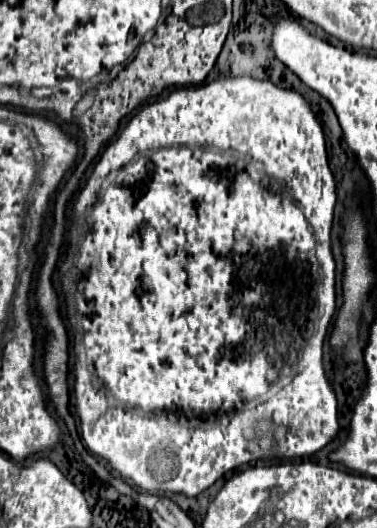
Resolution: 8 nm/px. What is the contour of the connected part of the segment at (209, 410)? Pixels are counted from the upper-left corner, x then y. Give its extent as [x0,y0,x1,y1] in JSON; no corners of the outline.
[58,76,338,498]

